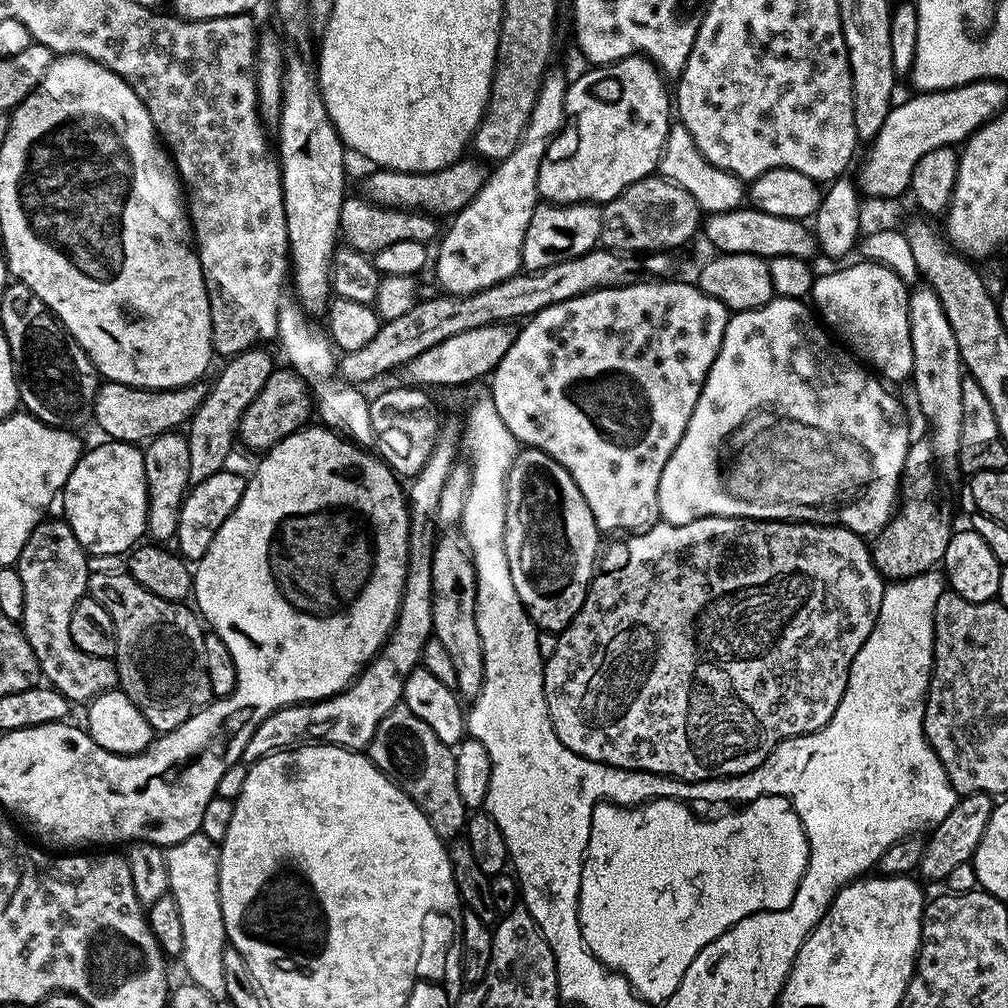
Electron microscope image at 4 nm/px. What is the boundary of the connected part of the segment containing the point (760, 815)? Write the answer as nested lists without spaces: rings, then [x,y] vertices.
[[[785,796],[755,797],[744,809],[725,811],[709,823],[693,820],[676,804],[652,801],[652,808],[644,812],[627,812],[622,804],[598,804],[580,875],[582,938],[605,968],[628,979],[639,999],[660,1006],[676,993],[690,962],[727,928],[755,912],[777,912],[790,906],[807,865],[808,839]]]

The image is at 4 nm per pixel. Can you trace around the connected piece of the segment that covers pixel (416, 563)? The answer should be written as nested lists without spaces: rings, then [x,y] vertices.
[[[445,423],[440,429],[440,435],[436,437],[436,445],[426,460],[426,466],[419,474],[411,477],[409,484],[412,485],[407,485],[408,566],[400,609],[388,641],[344,691],[328,696],[325,700],[291,704],[266,717],[258,730],[250,734],[250,742],[246,742],[242,757],[243,763],[251,766],[272,752],[283,752],[286,748],[302,744],[338,744],[342,748],[353,750],[367,749],[374,738],[374,730],[378,730],[378,722],[382,722],[382,718],[386,718],[386,714],[390,714],[390,710],[394,710],[394,706],[403,701],[406,678],[410,678],[410,674],[421,663],[426,642],[433,639],[432,567],[438,539],[438,501],[446,477],[458,459],[456,444],[458,448],[457,425],[455,428],[454,425]]]

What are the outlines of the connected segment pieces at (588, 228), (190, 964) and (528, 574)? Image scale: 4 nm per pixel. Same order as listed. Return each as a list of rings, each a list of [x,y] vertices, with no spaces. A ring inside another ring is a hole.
[[[537,203],[534,214],[530,214],[530,226],[526,226],[526,238],[522,238],[523,271],[546,270],[566,258],[578,258],[578,254],[591,252],[600,244],[602,214],[595,204],[550,204]]]
[[[201,832],[171,845],[168,853],[168,887],[182,914],[182,954],[184,972],[191,983],[202,986],[217,1002],[226,997],[226,974],[222,974],[222,954],[228,935],[220,905],[220,850]]]
[[[521,447],[510,466],[508,481],[506,482],[506,534],[504,535],[506,562],[510,562],[510,578],[514,578],[514,590],[518,590],[518,598],[522,602],[526,614],[541,633],[559,634],[563,632],[566,625],[578,614],[578,610],[588,593],[588,587],[592,585],[592,577],[598,568],[598,565],[596,565],[596,551],[600,548],[600,539],[602,539],[602,533],[594,522],[594,514],[590,510],[586,498],[582,498],[582,490],[578,490],[578,486],[569,472],[561,464],[554,462],[554,458],[550,458],[550,454],[546,454],[537,448]]]

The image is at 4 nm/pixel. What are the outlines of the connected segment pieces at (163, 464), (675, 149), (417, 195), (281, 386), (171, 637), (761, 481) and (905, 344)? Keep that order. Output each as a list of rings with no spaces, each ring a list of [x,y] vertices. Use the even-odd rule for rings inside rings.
[[[179,431],[163,432],[142,448],[146,466],[146,486],[148,487],[147,535],[156,542],[168,542],[178,530],[178,514],[182,510],[184,497],[190,487],[190,446],[187,435]]]
[[[679,122],[673,123],[668,129],[664,152],[660,155],[658,172],[659,175],[672,180],[678,186],[682,186],[682,190],[690,193],[694,202],[698,202],[701,213],[729,212],[745,203],[745,181],[739,180],[734,174],[711,164],[700,153],[698,146],[694,144],[694,138],[690,136],[690,130],[686,130],[684,125]]]
[[[461,158],[437,172],[393,172],[372,170],[364,180],[363,195],[381,208],[403,208],[409,212],[431,214],[445,218],[460,212],[482,190],[488,181],[490,168],[483,159]]]
[[[273,370],[266,386],[262,386],[262,394],[250,402],[246,414],[240,419],[238,433],[239,443],[253,448],[256,454],[267,453],[278,442],[282,442],[290,434],[299,432],[314,416],[314,396],[310,391],[308,381],[301,378],[297,372],[291,370]]]
[[[127,571],[96,572],[88,578],[87,595],[93,596],[114,618],[116,631],[116,679],[119,691],[126,693],[130,702],[142,710],[146,722],[150,722],[153,733],[163,734],[182,726],[194,713],[205,708],[213,699],[210,682],[206,674],[206,646],[204,645],[205,625],[201,617],[184,602],[158,598],[129,576]]]
[[[773,298],[769,304],[764,304],[760,308],[729,315],[722,346],[698,394],[698,406],[694,406],[694,414],[690,414],[690,422],[678,446],[674,446],[674,454],[670,454],[666,470],[662,470],[662,478],[658,478],[660,520],[666,524],[685,524],[707,516],[742,516],[745,520],[831,524],[849,528],[851,532],[857,532],[859,536],[865,538],[881,532],[898,507],[900,475],[904,469],[906,450],[910,443],[908,416],[904,413],[903,406],[896,401],[895,394],[887,392],[884,387],[886,384],[883,379],[873,375],[851,351],[845,350],[829,335],[825,325],[817,319],[813,309],[804,300]]]
[[[864,258],[860,262],[848,264],[837,272],[828,272],[825,276],[817,275],[812,282],[811,303],[819,319],[873,373],[888,382],[907,381],[914,366],[914,350],[910,346],[909,285],[904,285],[899,271],[870,259]]]

